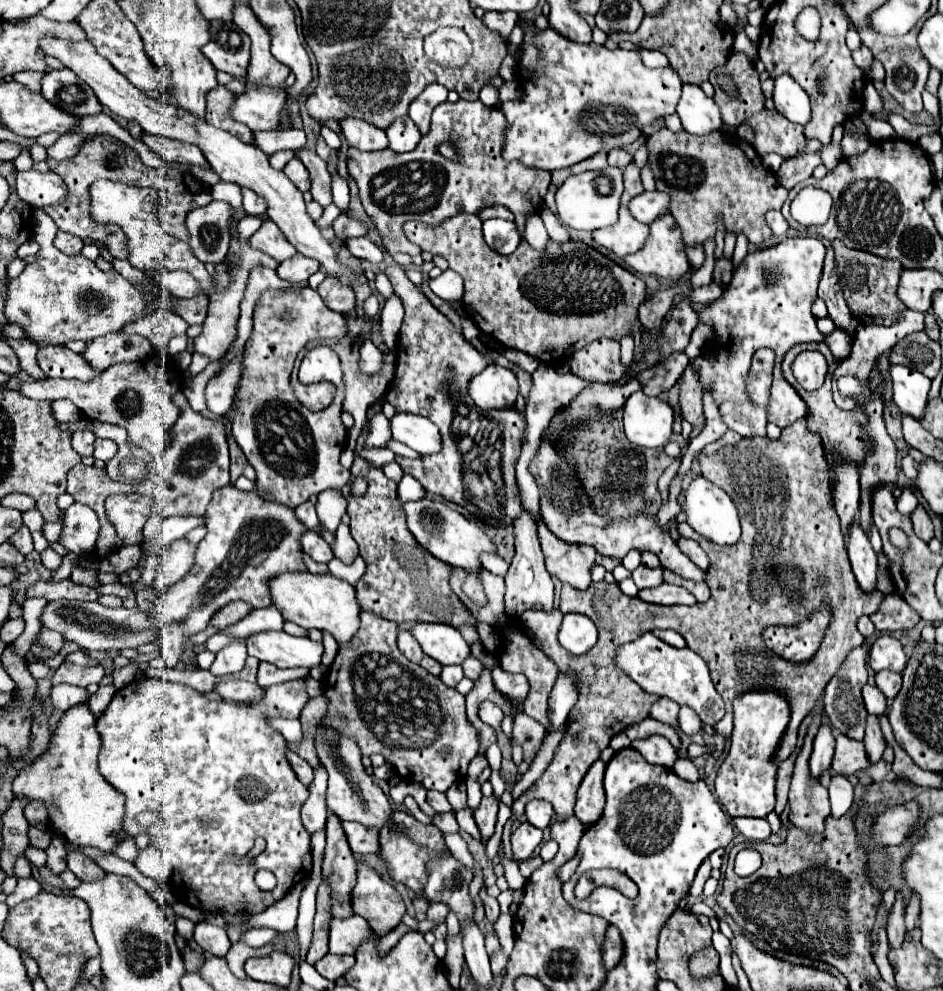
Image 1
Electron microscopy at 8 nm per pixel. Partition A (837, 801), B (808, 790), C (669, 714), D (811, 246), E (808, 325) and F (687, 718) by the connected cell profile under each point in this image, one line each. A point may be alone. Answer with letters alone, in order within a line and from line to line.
A
B
C
D E
F

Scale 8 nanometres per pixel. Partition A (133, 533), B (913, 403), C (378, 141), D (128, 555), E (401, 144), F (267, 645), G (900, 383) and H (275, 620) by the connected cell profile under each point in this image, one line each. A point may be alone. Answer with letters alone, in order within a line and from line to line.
A
B G
C
D
E
F
H

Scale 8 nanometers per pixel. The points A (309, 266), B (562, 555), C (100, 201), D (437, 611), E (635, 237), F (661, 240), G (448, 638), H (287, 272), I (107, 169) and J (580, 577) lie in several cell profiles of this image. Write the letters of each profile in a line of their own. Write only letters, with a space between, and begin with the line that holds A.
A H
B J
C
D
E
F
G
I

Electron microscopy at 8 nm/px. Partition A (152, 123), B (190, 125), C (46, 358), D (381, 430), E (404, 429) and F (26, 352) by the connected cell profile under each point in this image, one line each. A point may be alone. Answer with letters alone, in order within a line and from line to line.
A B
C
D
E
F

